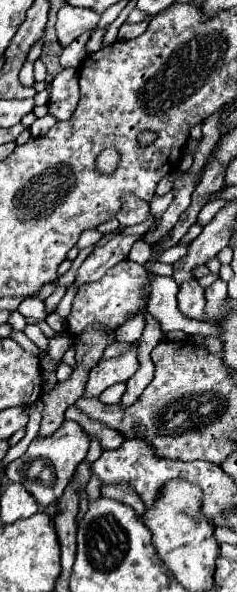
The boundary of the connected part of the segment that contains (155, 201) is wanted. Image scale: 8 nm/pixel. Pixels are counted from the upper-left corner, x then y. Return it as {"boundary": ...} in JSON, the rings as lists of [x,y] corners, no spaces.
{"boundary":[[[170,191],[164,196],[153,197],[152,200],[149,202],[151,214],[156,217],[156,221],[149,229],[147,234],[155,231],[156,227],[160,222],[160,217],[163,215],[168,206],[171,204],[173,197],[174,197],[173,191]]]}

